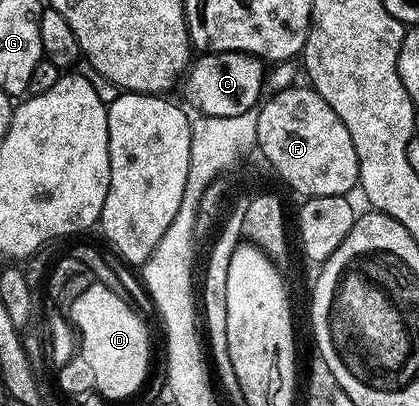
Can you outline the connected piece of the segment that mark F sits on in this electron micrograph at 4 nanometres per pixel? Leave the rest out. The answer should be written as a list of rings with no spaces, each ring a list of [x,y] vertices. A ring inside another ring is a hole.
[[[309,85],[286,87],[283,91],[273,92],[269,98],[257,108],[256,144],[263,150],[269,170],[275,171],[302,197],[346,196],[355,190],[358,187],[356,145],[352,145],[352,137],[348,137],[348,129],[344,129],[344,121],[336,117],[332,105],[328,105],[328,101],[324,101],[324,97]]]

